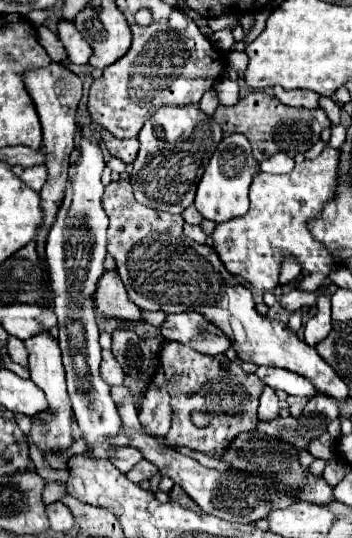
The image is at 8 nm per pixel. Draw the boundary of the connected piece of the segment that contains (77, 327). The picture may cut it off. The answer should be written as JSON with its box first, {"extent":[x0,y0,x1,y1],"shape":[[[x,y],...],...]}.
{"extent":[47,136,123,458],"shape":[[[81,136],[79,142],[79,160],[69,168],[69,184],[65,190],[65,200],[59,208],[57,220],[47,238],[47,264],[51,272],[51,288],[55,294],[55,314],[59,320],[59,346],[63,352],[63,366],[67,374],[67,392],[71,398],[71,406],[75,418],[85,432],[85,440],[93,444],[89,450],[95,458],[109,458],[113,450],[111,444],[105,442],[107,436],[119,434],[119,426],[123,424],[115,402],[109,394],[109,384],[99,376],[99,364],[102,359],[102,348],[99,344],[100,332],[95,316],[95,290],[101,274],[105,272],[103,260],[107,254],[107,226],[109,218],[103,214],[101,196],[101,172],[105,168],[105,160],[101,156],[99,144]]]}

